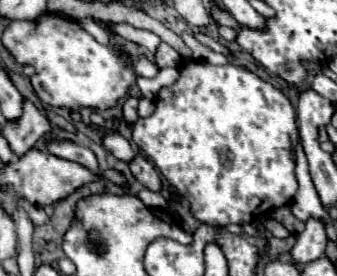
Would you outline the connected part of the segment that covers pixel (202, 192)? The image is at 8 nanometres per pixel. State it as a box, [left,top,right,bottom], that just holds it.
[132,61,298,227]

